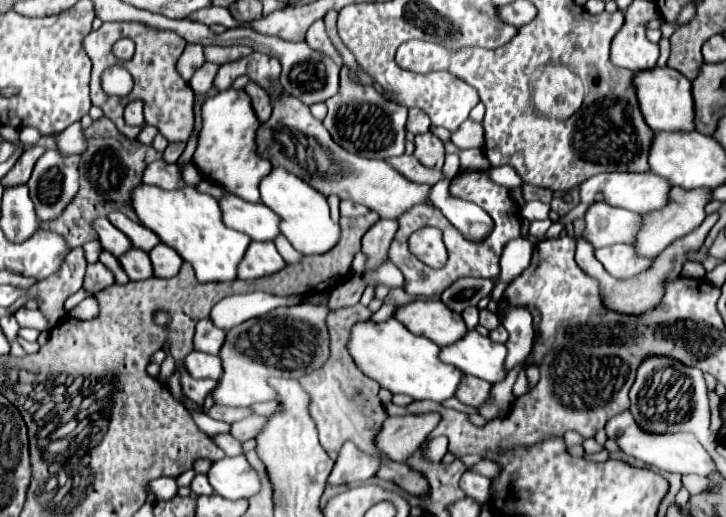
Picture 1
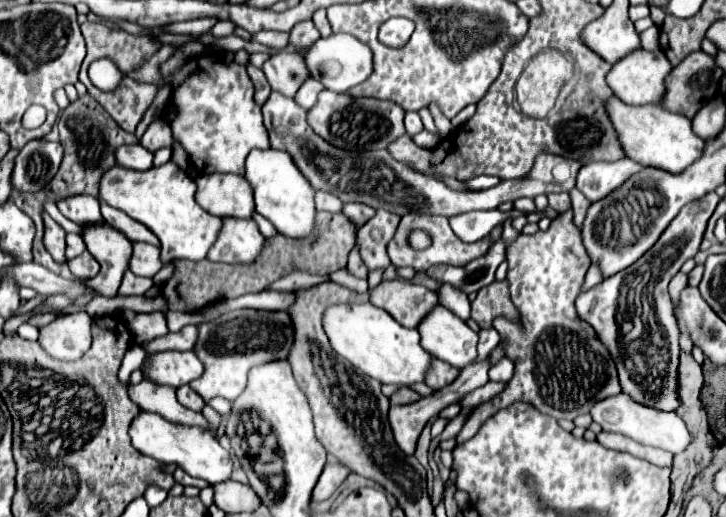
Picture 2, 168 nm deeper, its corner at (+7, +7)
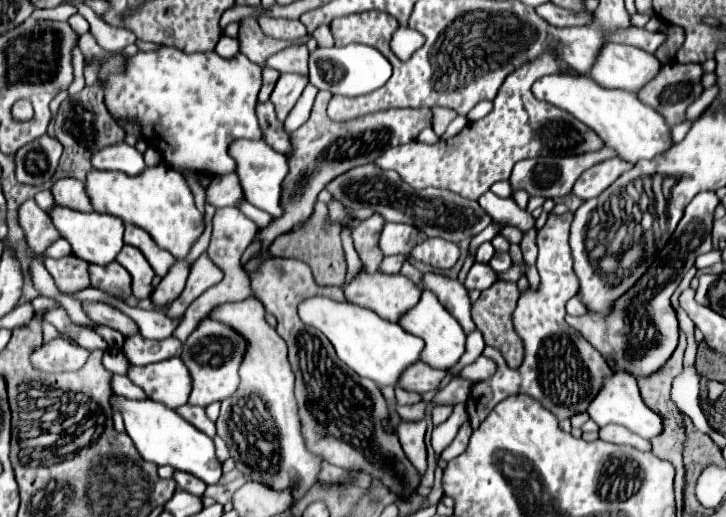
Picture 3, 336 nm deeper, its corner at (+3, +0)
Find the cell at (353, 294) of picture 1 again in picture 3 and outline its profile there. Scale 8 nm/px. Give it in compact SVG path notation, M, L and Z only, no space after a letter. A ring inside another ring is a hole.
M372 215L364 221L360 221L352 231L354 247L356 247L356 251L364 263L364 269L368 273L376 273L378 265L382 261L382 255L378 251L378 235L380 235L382 225L384 225L384 217Z

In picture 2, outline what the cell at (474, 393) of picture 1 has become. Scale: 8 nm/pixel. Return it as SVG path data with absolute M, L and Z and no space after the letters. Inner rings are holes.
M432 360L432 368L428 368L428 376L424 376L424 382L432 388L432 390L440 390L444 386L448 386L456 376L458 376L458 368L442 362L442 360Z

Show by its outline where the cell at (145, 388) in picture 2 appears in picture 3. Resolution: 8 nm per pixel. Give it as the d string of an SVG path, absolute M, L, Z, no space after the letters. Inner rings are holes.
M116 375L116 379L112 379L112 391L122 395L122 397L136 399L136 401L148 399L148 395L140 387L136 387L128 377L122 377L122 375Z

